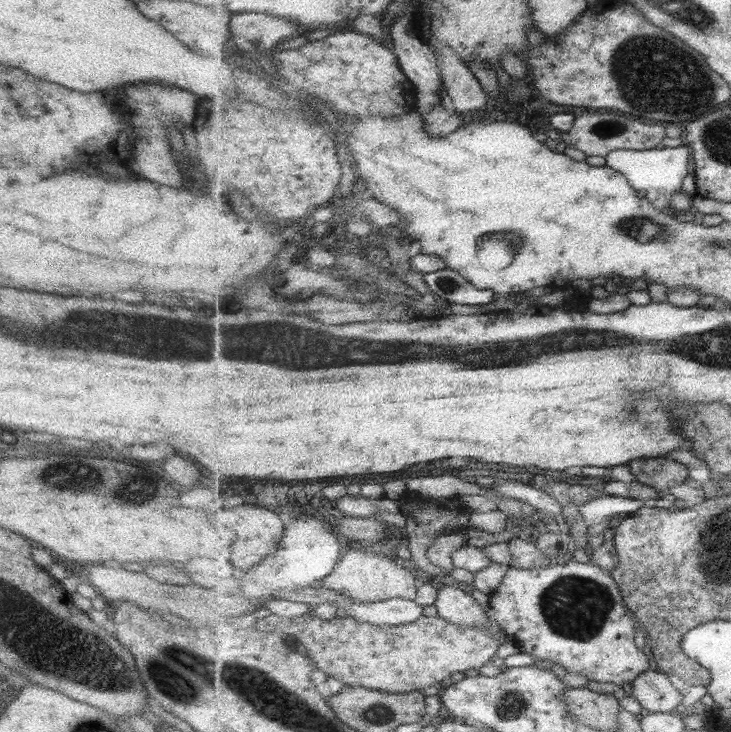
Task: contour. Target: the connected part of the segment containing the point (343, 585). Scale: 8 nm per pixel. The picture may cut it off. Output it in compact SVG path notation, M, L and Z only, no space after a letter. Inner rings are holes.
M363 546L352 548L337 564L336 569L327 578L318 584L328 589L335 589L338 593L352 598L355 602L379 602L397 597L405 600L416 600L418 588L415 586L415 574L413 569L399 560L392 560L390 556L375 554L366 550Z

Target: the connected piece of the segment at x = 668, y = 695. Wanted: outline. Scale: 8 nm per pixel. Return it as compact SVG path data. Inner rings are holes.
M646 670L632 682L629 691L639 705L651 713L669 713L680 709L684 692L675 690L660 670Z

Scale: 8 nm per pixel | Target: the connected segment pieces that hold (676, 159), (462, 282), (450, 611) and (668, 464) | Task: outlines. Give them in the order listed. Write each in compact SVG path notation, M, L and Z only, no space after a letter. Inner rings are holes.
M688 144L678 147L664 147L649 150L612 150L607 156L606 166L622 172L634 189L641 190L643 196L651 201L658 209L670 207L673 195L683 190L683 182L689 173L689 162L693 160L693 152Z
M452 268L424 275L430 290L453 304L491 304L495 302L494 290L479 290L467 277Z
M458 587L440 589L436 604L437 615L453 624L465 627L490 626L490 618L479 602Z
M665 455L655 458L640 458L628 462L631 475L657 493L668 492L689 477L689 469L677 464Z

